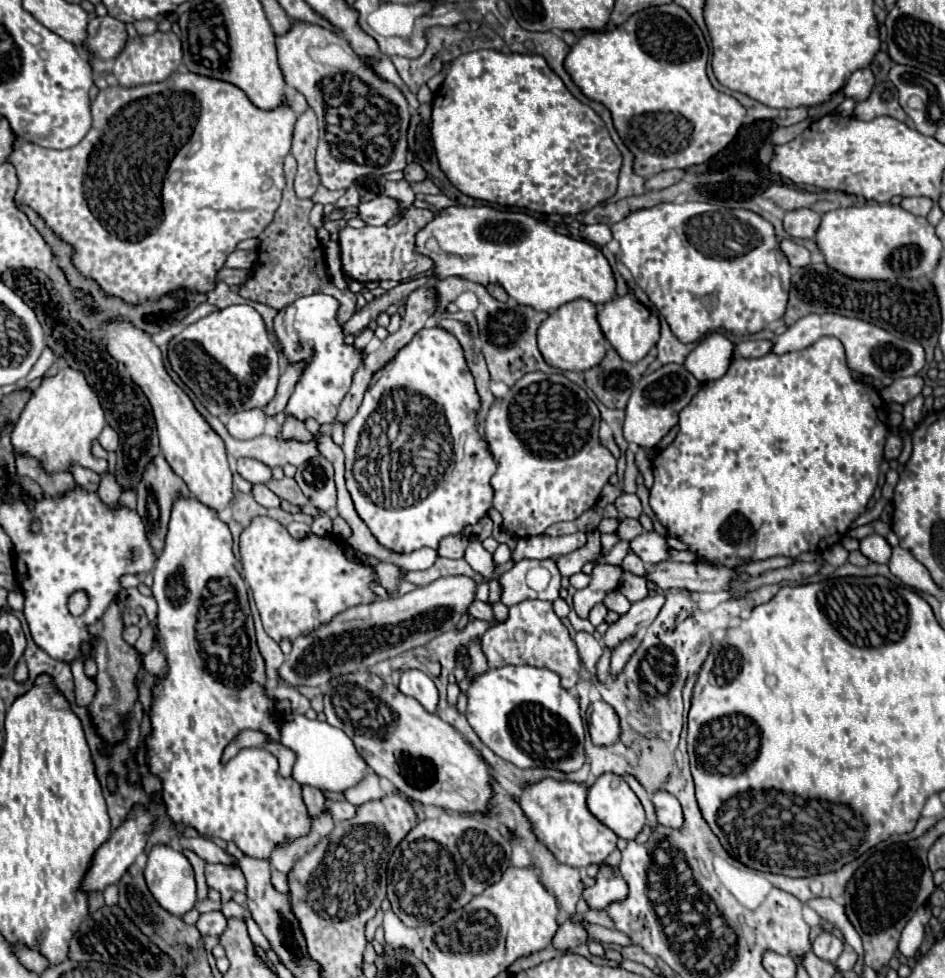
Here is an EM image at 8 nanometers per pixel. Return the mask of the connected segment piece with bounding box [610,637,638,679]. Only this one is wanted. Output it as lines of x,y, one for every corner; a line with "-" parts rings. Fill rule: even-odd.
634,637
622,641
614,651
612,651
612,661
610,661
610,677
616,679
616,675
624,669
624,665
628,663
628,659
632,657
632,653
636,651
638,641

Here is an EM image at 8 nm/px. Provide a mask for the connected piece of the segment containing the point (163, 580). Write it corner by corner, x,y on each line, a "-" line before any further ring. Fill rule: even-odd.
176,497
172,503
172,515
168,523
168,535
164,551
160,553
156,567
152,571
154,585
152,593
158,601
158,633
164,643
164,651
168,657
168,677
158,681
153,688
153,703
150,709
152,735
148,737
148,765
154,775
162,779
164,801
168,807
168,817
182,823
192,825
202,835
220,837
224,841
234,841
238,849
250,857
270,859
272,849
278,843
292,841
310,831
310,817
306,813
306,805
300,795
300,785
294,779
280,777
278,761
272,753
264,749
242,749
228,765
220,763
224,747
244,729
260,729
268,733
272,739
280,739
278,719
274,717
274,701
264,693
264,659
260,653
238,655
242,659
242,667
238,669
236,679
220,679
218,673
210,673
206,669
206,661
200,653
200,643
196,639
196,621
200,611
200,599
206,583
216,577
228,577
236,597
236,609
232,615
250,615
246,583
236,567
238,559
232,551
232,533
224,521
218,519
216,511
208,505
200,503
194,497

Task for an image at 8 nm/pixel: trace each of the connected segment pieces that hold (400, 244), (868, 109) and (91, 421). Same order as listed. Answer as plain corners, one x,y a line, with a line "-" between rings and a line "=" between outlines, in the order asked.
410,205
396,225
382,225
382,227
342,227
340,229
340,261
342,261
342,273
348,279
368,283
368,281
382,281
382,279
414,279
422,273
428,273
432,269
432,261
424,255
414,253
414,235
420,227
424,227
434,213
430,209
418,209
=
892,81
878,83
872,89
872,93
868,95
868,99
856,101
854,115
858,119
864,119
864,121
870,121
870,119
880,117
880,115
888,115
888,117
894,117
898,121
906,121
906,113
896,99
896,87
892,85
=
64,367
54,377
46,375
40,387
32,391
32,397
28,399
12,431
12,447
16,453
28,453
32,457
38,457
38,461
50,473
66,471
70,463
78,463
102,475
108,469
108,461
96,459
90,453
90,447
104,429
104,425
104,411
100,407
100,401
96,399
96,393
84,379
84,373
72,367

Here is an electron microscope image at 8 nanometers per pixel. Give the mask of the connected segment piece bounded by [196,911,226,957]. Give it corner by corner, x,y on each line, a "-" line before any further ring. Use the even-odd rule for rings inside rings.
220,911
202,913
196,921
196,929
202,933
207,957
212,955
212,948
220,943
219,936
226,929
226,917

